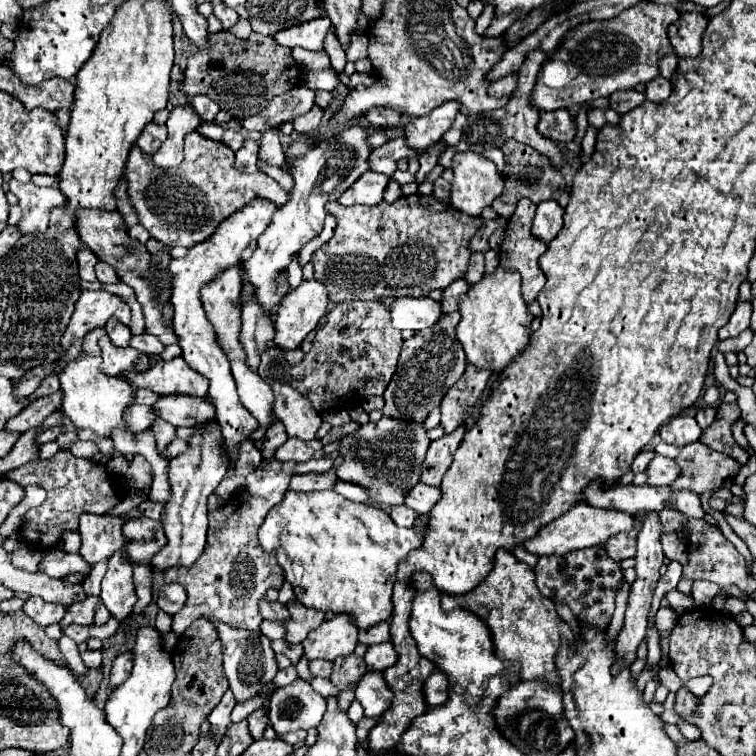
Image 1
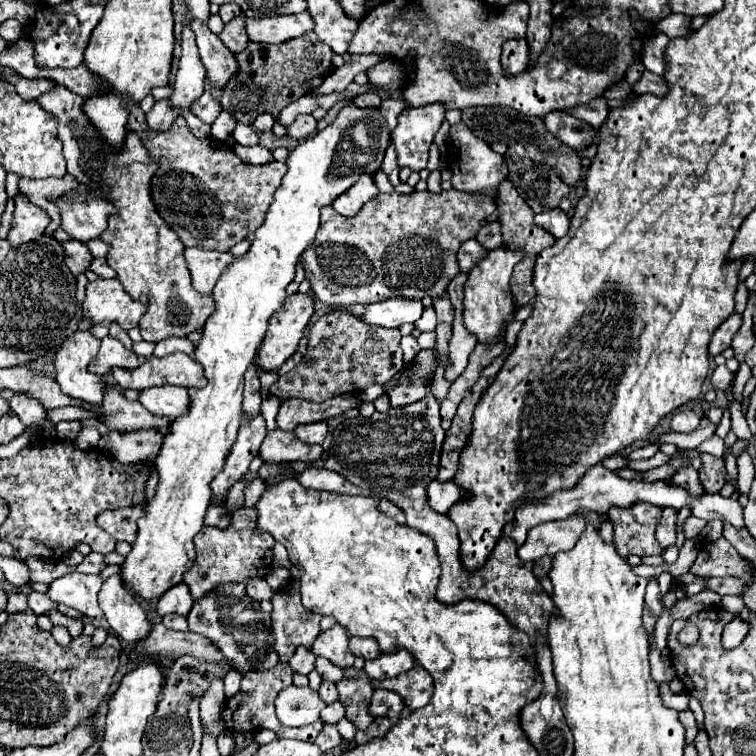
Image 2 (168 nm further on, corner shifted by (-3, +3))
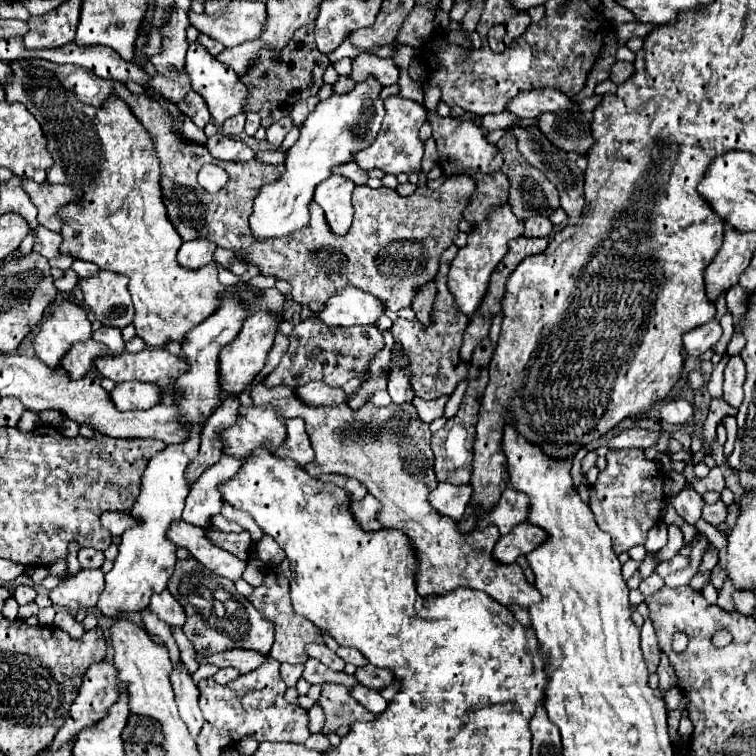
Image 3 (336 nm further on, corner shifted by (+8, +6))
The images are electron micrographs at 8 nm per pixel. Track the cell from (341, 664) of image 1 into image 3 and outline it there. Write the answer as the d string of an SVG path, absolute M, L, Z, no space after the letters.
M322 684L322 696L318 704L326 712L324 734L336 732L340 726L352 726L356 722L370 722L374 718L358 700L350 696L350 690L340 684Z

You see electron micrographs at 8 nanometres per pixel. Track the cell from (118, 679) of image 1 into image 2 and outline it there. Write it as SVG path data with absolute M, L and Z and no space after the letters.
M155 625L151 635L139 643L135 647L133 653L159 653L159 655L175 655L175 657L183 657L183 655L191 655L199 661L211 661L211 663L229 663L233 667L233 663L221 655L221 651L217 651L217 647L203 635L197 633L181 633L181 631L173 631L167 629L165 625Z

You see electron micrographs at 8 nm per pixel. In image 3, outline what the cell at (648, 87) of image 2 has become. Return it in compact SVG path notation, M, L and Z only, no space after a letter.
M616 62L612 66L612 74L610 74L610 80L614 84L624 84L624 80L632 78L634 76L634 64L630 62Z

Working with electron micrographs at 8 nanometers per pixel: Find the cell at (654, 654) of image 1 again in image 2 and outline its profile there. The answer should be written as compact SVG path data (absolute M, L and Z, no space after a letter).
M651 579L651 581L649 581L649 585L647 585L645 605L651 609L653 619L659 619L659 613L663 611L663 605L659 603L659 583L657 583L657 579Z

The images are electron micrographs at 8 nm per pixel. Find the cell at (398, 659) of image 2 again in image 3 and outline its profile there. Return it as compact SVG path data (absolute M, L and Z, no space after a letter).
M366 664L366 666L356 668L354 676L360 680L360 684L364 684L368 688L374 688L374 690L380 690L380 688L384 688L392 682L394 674L388 668L378 668L374 664Z

